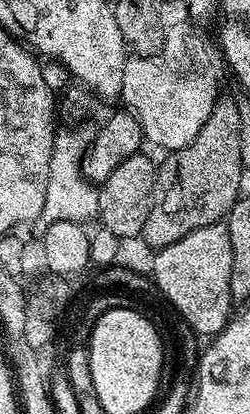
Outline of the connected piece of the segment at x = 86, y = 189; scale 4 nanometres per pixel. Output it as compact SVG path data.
M89 127L75 128L73 130L60 129L55 136L53 157L49 164L49 183L45 196L45 204L42 206L42 214L39 222L42 227L52 225L53 222L75 222L87 224L91 219L96 219L99 212L99 193L96 187L83 176L83 158L91 144L93 132Z

